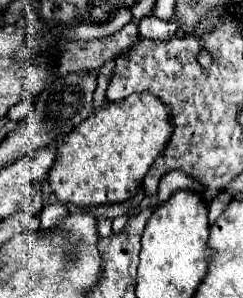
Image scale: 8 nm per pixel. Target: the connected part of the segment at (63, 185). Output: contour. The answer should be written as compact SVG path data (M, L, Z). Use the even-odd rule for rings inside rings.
M136 93L116 103L106 103L100 111L94 111L86 117L62 145L58 145L56 165L48 173L50 187L62 203L72 203L76 207L92 207L104 203L122 203L132 199L144 179L144 173L152 167L156 157L166 149L168 137L172 135L172 113L170 107L164 107L154 93Z

